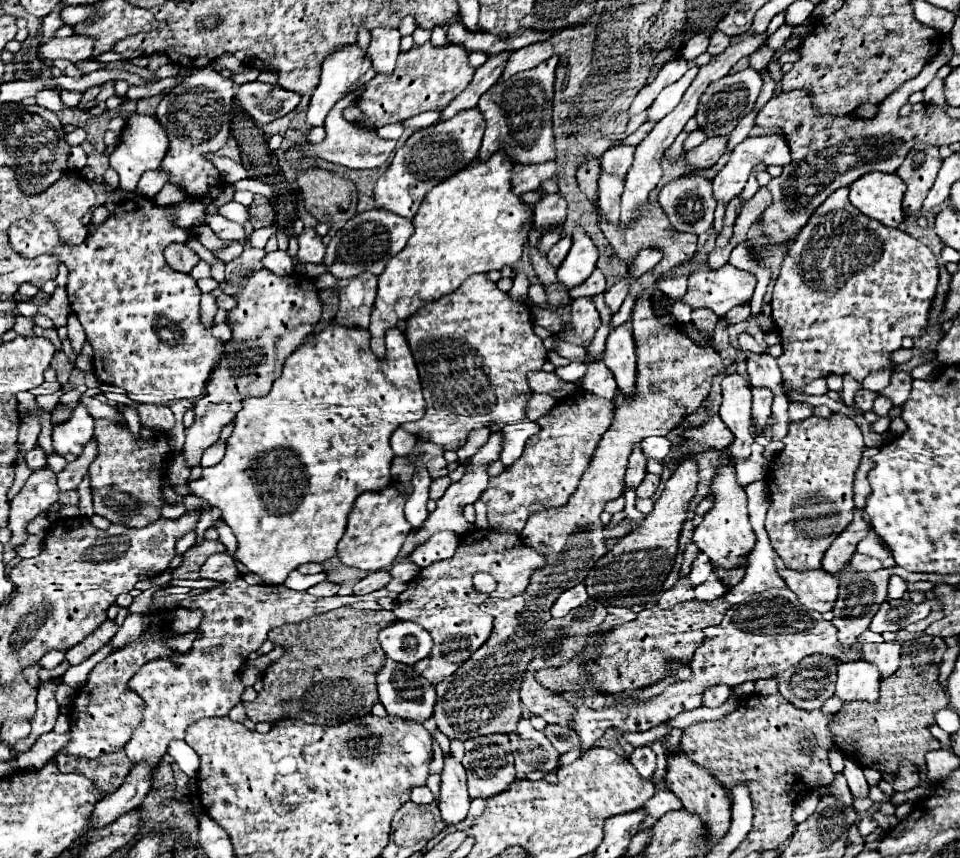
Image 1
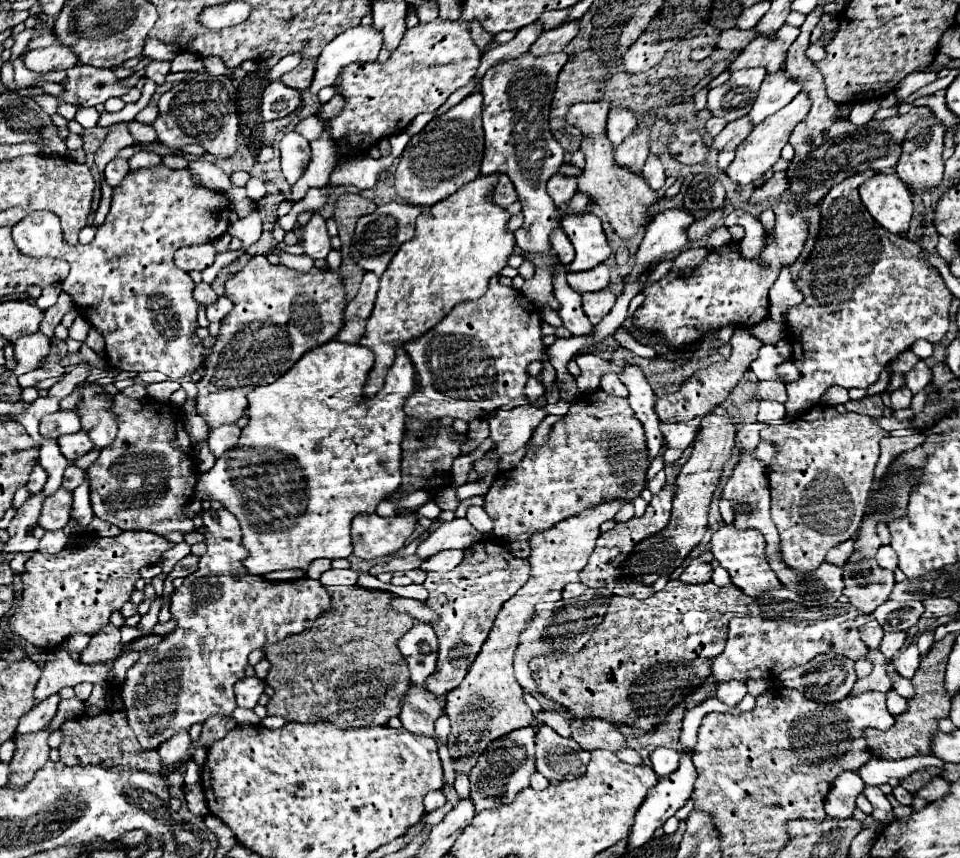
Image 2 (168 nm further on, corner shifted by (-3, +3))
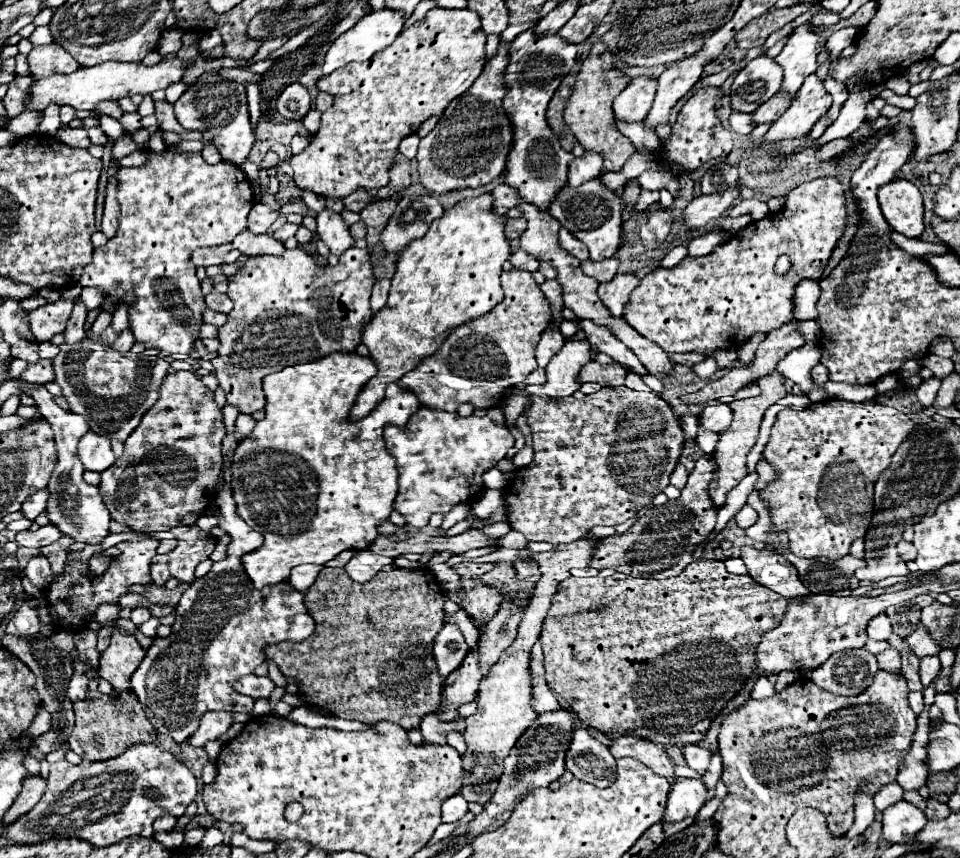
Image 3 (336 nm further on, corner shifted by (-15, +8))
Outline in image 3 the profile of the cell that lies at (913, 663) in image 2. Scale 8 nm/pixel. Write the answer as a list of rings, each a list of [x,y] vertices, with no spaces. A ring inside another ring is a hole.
[[[924,656],[924,658],[920,658],[920,680],[922,680],[924,686],[928,686],[934,680],[938,670],[940,670],[938,656]]]

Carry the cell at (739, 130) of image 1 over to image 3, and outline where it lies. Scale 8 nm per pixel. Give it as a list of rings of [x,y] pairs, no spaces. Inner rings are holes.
[[[802,24],[792,32],[784,50],[776,56],[776,62],[784,70],[780,88],[782,94],[796,96],[804,80],[816,72],[818,68],[816,54],[822,42],[824,38],[816,34],[816,26],[812,24]]]

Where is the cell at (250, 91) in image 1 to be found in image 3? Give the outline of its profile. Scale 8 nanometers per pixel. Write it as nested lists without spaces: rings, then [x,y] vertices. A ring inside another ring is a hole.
[[[294,82],[284,88],[284,92],[276,100],[276,110],[280,116],[286,116],[288,120],[302,120],[306,112],[310,110],[312,98],[306,86]]]

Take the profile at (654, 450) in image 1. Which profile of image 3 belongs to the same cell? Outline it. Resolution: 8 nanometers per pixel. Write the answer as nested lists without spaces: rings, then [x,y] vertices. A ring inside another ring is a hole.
[[[708,404],[702,414],[698,416],[698,428],[724,432],[732,422],[732,412],[726,404]]]

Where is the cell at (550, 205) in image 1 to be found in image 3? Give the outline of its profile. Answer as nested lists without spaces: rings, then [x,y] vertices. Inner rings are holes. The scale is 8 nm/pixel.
[[[586,152],[582,158],[574,158],[568,168],[568,186],[578,188],[580,184],[594,180],[602,174],[602,158],[596,152]]]

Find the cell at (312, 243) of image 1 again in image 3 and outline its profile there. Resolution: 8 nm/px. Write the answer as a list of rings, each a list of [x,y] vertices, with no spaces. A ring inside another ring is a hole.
[[[322,210],[316,216],[318,238],[330,248],[332,254],[340,256],[344,250],[348,250],[354,244],[354,238],[348,232],[348,224],[342,220],[340,214],[332,210]]]

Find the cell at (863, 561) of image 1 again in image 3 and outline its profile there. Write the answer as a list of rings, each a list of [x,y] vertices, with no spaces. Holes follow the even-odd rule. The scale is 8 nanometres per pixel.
[[[902,540],[898,546],[898,554],[900,554],[900,558],[902,560],[914,560],[916,558],[916,548],[914,548],[914,544],[912,542],[906,542],[906,540]]]

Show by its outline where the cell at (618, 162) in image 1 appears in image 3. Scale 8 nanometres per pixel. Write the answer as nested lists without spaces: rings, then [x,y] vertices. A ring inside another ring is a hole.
[[[636,78],[632,80],[626,90],[614,100],[614,114],[622,122],[642,122],[652,108],[656,94],[656,80],[652,78]]]

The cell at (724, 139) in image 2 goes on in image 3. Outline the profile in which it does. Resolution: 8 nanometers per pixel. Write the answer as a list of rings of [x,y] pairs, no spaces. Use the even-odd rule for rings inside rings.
[[[780,92],[774,94],[768,102],[764,102],[764,106],[760,106],[760,110],[756,110],[752,114],[754,124],[760,126],[760,124],[772,124],[772,122],[776,122],[784,114],[784,110],[788,106],[790,106],[790,98],[780,98]]]

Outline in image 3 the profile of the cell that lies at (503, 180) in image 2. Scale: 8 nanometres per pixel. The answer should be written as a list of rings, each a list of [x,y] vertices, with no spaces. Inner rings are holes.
[[[498,184],[498,186],[492,190],[492,196],[494,196],[494,206],[496,206],[496,212],[498,212],[498,214],[506,214],[510,208],[514,208],[516,204],[522,202],[518,190],[514,190],[514,188],[508,186],[508,184]]]

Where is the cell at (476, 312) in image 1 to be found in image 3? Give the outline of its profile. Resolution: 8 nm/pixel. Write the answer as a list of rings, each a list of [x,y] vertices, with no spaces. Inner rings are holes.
[[[502,272],[500,280],[504,290],[504,300],[500,304],[488,314],[456,328],[438,352],[426,356],[416,370],[402,376],[402,382],[418,396],[422,406],[446,412],[456,412],[460,404],[492,408],[500,404],[510,388],[520,386],[526,376],[536,370],[534,350],[540,334],[552,322],[550,304],[530,272]]]

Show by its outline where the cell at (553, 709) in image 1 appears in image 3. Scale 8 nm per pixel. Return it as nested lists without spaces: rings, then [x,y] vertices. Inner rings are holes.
[[[622,734],[618,738],[612,738],[608,750],[612,752],[614,758],[622,758],[622,756],[630,756],[640,760],[642,764],[646,764],[648,768],[652,768],[656,774],[668,778],[674,782],[674,774],[672,774],[672,766],[674,762],[668,758],[668,754],[664,752],[664,748],[656,746],[654,742],[634,736],[634,734]]]

